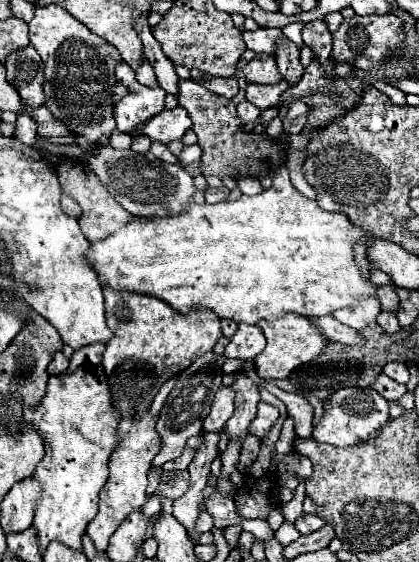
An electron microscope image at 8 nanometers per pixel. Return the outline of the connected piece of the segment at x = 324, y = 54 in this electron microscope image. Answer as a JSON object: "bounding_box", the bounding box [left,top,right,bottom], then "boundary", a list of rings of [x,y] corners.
{"bounding_box":[302,20,334,72],"boundary":[[[324,20],[308,22],[306,28],[302,30],[302,38],[304,38],[304,44],[308,44],[308,46],[312,48],[312,52],[318,54],[318,60],[320,60],[322,68],[324,68],[326,72],[332,72],[332,70],[334,70],[334,64],[332,64],[332,60],[330,60],[332,34],[328,32],[326,22],[324,22]]]}

